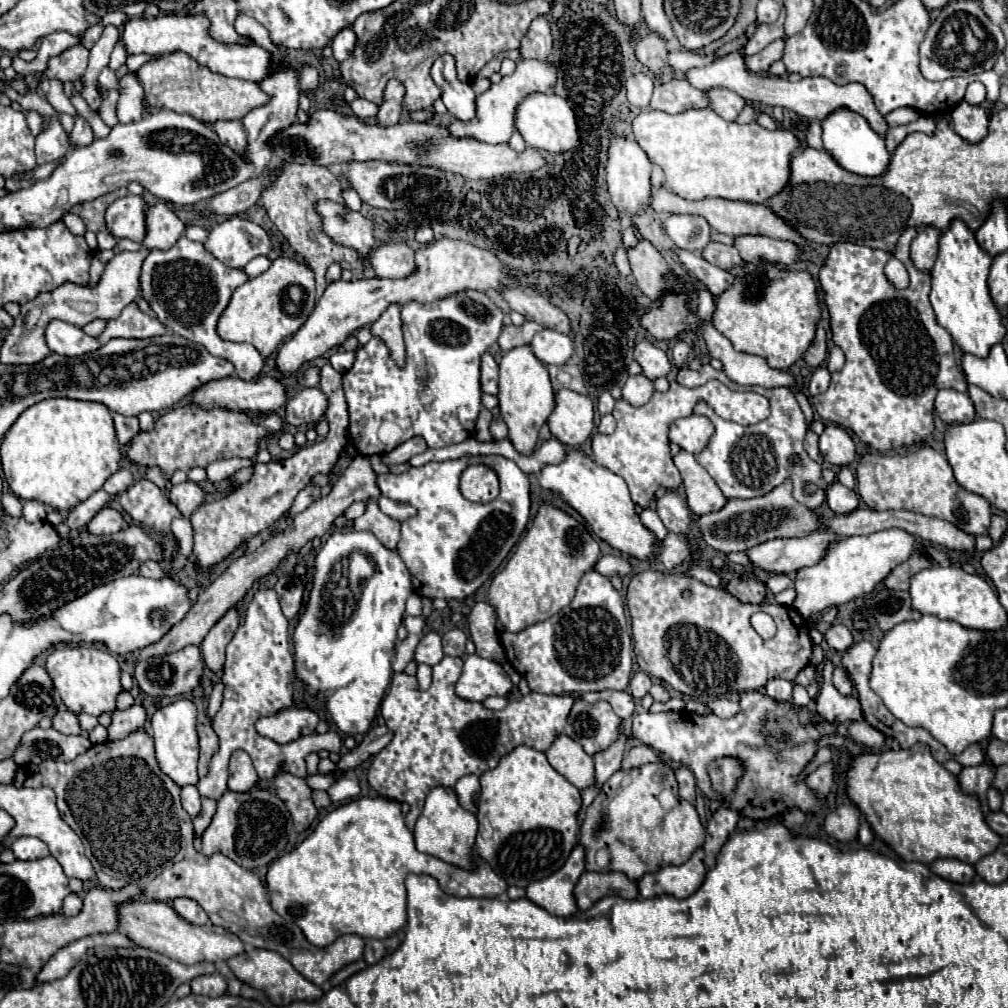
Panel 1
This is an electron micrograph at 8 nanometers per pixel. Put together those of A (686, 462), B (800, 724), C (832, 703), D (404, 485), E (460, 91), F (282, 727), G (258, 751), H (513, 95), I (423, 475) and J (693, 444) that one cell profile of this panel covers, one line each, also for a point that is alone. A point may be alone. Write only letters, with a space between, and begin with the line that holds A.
A
B
C
D I
E
F
G
H
J

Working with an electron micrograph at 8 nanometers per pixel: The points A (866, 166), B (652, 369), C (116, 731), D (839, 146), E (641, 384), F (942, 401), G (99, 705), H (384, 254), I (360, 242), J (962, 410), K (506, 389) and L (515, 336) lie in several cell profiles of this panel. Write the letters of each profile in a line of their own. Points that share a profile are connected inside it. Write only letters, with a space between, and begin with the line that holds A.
A D
B
C
E
F J
G
H
I
K
L

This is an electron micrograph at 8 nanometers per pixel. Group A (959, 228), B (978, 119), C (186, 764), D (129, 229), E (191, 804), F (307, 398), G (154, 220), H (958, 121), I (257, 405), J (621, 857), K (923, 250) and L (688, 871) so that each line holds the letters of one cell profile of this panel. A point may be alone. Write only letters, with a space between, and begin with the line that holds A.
A
B H
C
D
E
F
G
I
J
K
L

